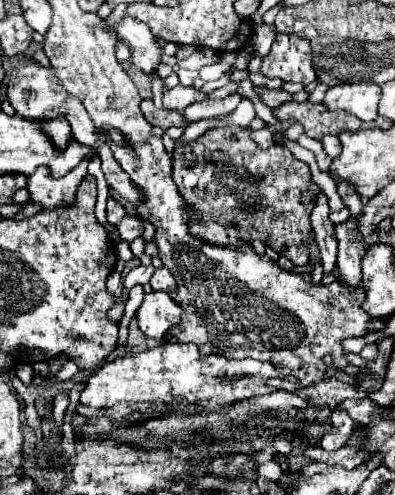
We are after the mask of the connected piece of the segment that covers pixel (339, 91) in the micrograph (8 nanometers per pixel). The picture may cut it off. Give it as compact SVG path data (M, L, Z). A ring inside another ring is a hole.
M373 82L339 84L327 90L325 106L331 110L343 110L359 120L375 120L379 104L379 86Z

